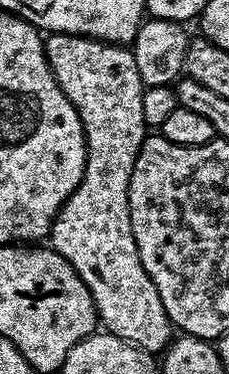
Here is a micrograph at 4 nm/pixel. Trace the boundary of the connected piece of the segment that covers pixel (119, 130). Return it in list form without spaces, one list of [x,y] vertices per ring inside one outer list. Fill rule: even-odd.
[[[50,34],[45,39],[45,56],[57,86],[67,93],[71,105],[79,113],[85,135],[85,169],[79,185],[71,197],[62,205],[53,220],[49,234],[52,250],[59,252],[76,269],[80,279],[88,287],[95,301],[98,320],[110,335],[126,339],[144,351],[164,352],[175,338],[175,328],[159,301],[159,293],[147,277],[142,262],[139,261],[138,246],[131,231],[129,182],[139,153],[145,140],[147,128],[143,121],[143,93],[146,86],[139,77],[135,57],[128,46],[103,43],[99,39],[89,39],[85,35]]]

